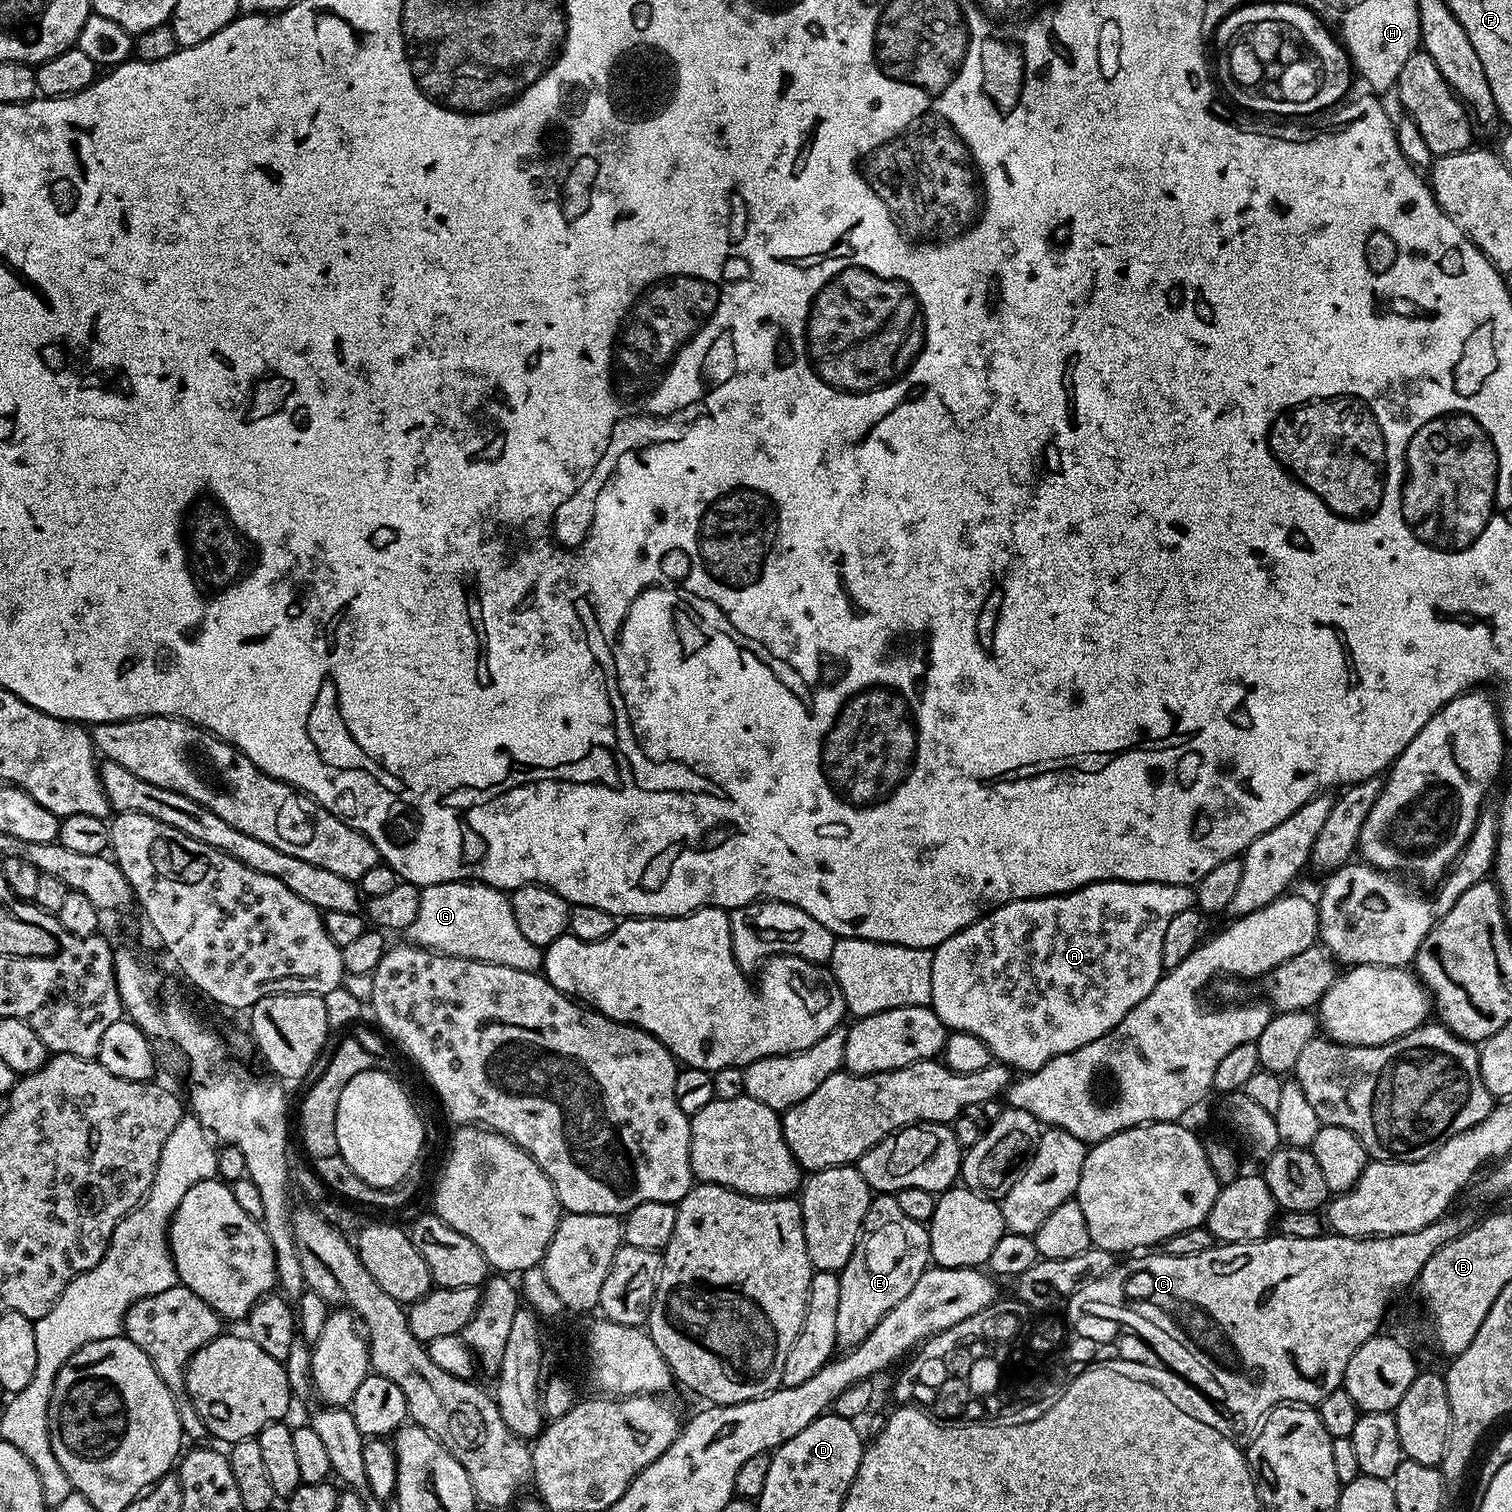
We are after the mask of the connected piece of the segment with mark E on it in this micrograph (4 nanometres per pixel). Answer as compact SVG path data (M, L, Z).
M873 1195L864 1219L864 1231L860 1234L860 1241L856 1243L850 1262L846 1262L846 1266L838 1274L841 1290L838 1299L837 1345L841 1349L851 1350L862 1343L870 1330L874 1330L874 1326L878 1326L878 1322L882 1322L882 1318L886 1318L886 1314L894 1310L894 1306L898 1306L898 1302L902 1302L902 1298L906 1298L910 1290L914 1290L914 1282L918 1282L918 1278L922 1278L924 1271L930 1267L931 1255L927 1227L914 1222L914 1218L906 1218L895 1195Z

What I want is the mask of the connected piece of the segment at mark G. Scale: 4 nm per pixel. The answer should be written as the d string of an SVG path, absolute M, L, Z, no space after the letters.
M455 880L445 884L425 884L420 888L420 905L418 918L406 929L406 936L411 943L430 948L433 952L444 952L447 956L461 956L471 960L481 960L491 964L510 966L514 970L535 972L542 964L541 945L530 942L518 930L518 922L514 922L512 901L501 889L492 888L489 884L477 884L466 880Z

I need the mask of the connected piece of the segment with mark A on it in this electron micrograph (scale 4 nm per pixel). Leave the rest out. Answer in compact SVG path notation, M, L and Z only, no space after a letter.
M1099 880L1097 884L1088 884L1085 888L1077 888L1074 892L1065 892L1058 896L1040 896L1037 900L1015 900L993 908L980 920L966 926L958 934L946 938L933 951L933 996L930 1007L936 1013L945 1028L953 1032L969 1032L974 1038L982 1038L986 1046L999 1063L1007 1064L1021 1073L1036 1072L1046 1062L1056 1056L1078 1050L1098 1038L1102 1038L1110 1030L1154 990L1165 971L1162 962L1162 941L1166 939L1166 930L1170 926L1170 918L1174 914L1185 912L1196 902L1195 891L1186 884L1131 884L1128 880Z

